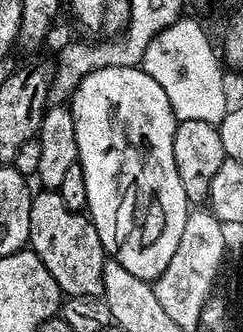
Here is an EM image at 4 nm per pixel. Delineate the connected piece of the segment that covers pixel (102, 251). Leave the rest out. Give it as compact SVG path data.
M56 191L35 192L33 199L29 248L42 260L44 267L48 267L52 279L56 279L66 297L100 297L108 250L100 243L100 235L89 216L85 212L72 211Z

